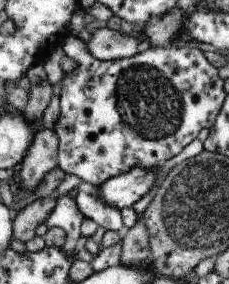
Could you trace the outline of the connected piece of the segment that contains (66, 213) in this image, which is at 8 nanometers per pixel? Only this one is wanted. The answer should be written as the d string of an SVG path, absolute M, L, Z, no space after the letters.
M62 195L57 200L58 204L53 210L51 224L57 225L67 232L68 238L63 249L71 254L75 251L77 241L81 237L81 223L85 219L85 215L78 206L76 198L71 195Z

